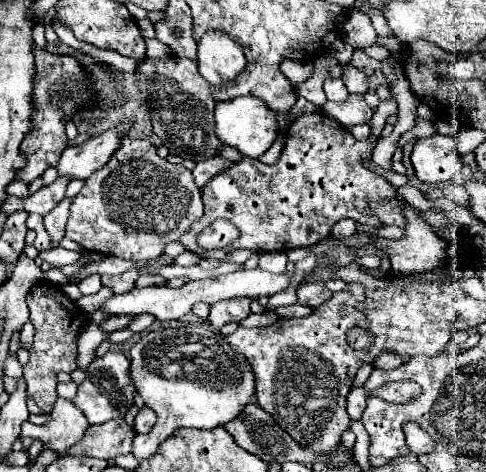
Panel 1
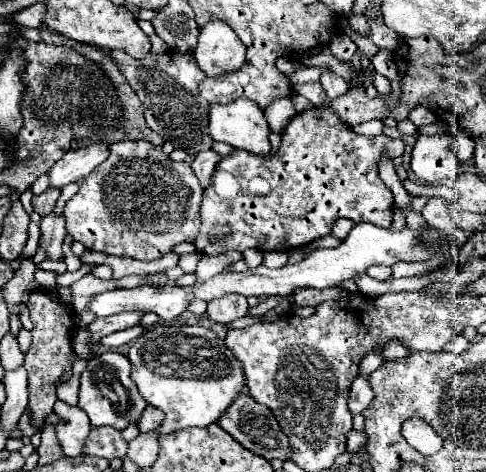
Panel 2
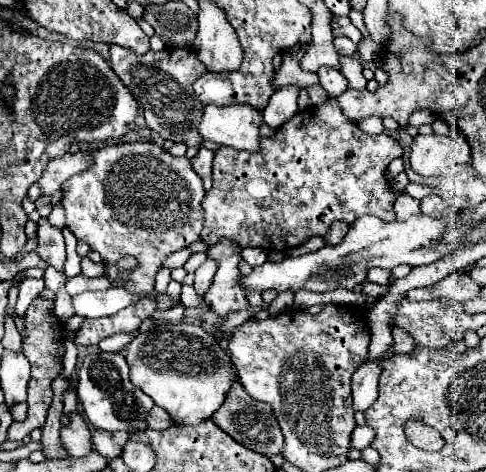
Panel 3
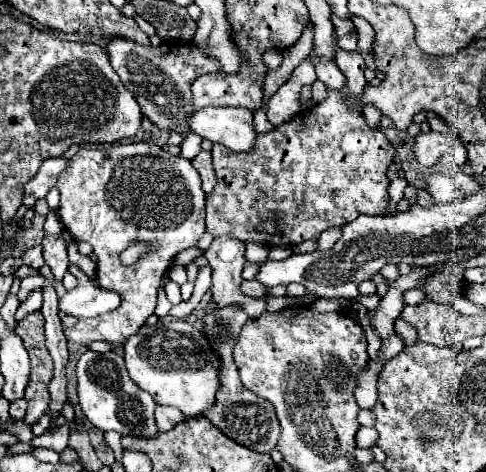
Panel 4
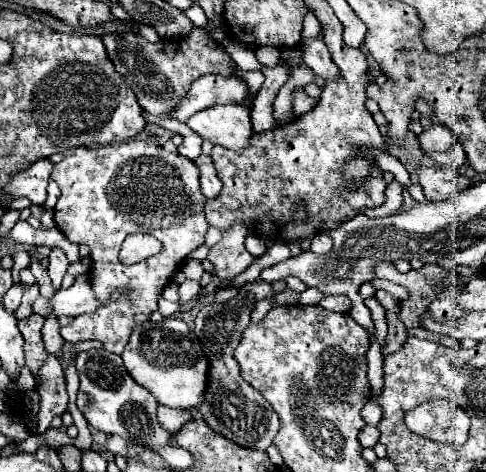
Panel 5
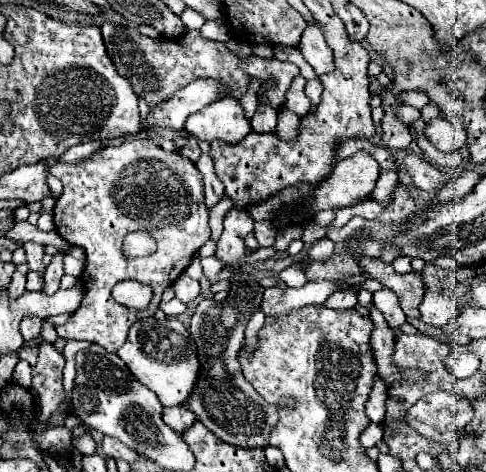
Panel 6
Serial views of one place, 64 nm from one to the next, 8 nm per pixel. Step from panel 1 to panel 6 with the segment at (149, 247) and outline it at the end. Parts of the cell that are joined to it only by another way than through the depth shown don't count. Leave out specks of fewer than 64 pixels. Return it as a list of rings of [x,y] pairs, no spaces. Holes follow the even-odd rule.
[[[130,140],[118,146],[108,146],[92,160],[84,160],[84,164],[56,164],[52,166],[52,176],[64,182],[64,190],[54,206],[55,229],[66,242],[74,246],[82,246],[86,251],[86,267],[81,275],[86,291],[78,310],[70,316],[63,325],[56,326],[60,338],[72,340],[88,340],[94,344],[104,346],[108,352],[116,352],[120,344],[124,344],[128,328],[142,318],[154,316],[162,292],[174,282],[188,264],[192,262],[198,248],[210,240],[210,224],[208,224],[208,210],[204,208],[202,196],[202,180],[196,166],[184,158],[180,152],[166,152],[156,146],[152,140]],[[134,230],[148,230],[148,234],[156,240],[156,252],[146,258],[128,260],[122,252],[124,236]],[[120,280],[138,280],[150,284],[154,290],[154,298],[146,310],[132,310],[112,300],[112,288]]]

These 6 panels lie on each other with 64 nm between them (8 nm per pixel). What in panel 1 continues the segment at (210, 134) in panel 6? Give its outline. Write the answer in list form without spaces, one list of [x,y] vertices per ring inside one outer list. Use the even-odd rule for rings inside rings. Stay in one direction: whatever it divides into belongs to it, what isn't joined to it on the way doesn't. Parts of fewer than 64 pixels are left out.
[[[244,96],[244,98],[228,100],[224,104],[218,102],[216,110],[214,110],[214,118],[216,118],[214,134],[218,136],[218,140],[222,144],[238,148],[244,156],[250,156],[250,158],[260,158],[272,146],[272,142],[278,134],[272,110],[262,100],[256,100],[256,98]]]

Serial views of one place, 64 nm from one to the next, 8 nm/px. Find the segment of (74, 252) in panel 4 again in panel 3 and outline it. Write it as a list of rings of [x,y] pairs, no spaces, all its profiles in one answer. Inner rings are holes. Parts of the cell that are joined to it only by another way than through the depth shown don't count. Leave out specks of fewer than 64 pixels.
[[[87,256],[81,260],[81,272],[89,278],[106,275],[106,268],[103,263],[94,263]]]

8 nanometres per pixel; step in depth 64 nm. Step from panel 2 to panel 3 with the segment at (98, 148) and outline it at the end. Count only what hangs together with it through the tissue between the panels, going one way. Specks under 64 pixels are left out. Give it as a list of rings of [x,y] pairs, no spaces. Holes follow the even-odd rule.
[[[76,152],[76,154],[66,154],[62,158],[56,158],[56,160],[50,160],[48,166],[44,168],[40,180],[36,182],[38,188],[42,190],[42,196],[50,196],[52,192],[60,190],[60,184],[76,174],[76,172],[82,172],[82,168],[86,168],[90,164],[90,158],[86,152]]]

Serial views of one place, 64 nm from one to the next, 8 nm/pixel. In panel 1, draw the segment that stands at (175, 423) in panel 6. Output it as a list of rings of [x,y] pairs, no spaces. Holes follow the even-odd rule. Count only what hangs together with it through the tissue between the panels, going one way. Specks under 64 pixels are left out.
[[[142,406],[136,420],[134,420],[134,428],[136,428],[138,434],[146,434],[146,432],[152,430],[156,420],[158,420],[156,412],[152,412],[152,408],[148,408],[148,406]]]

